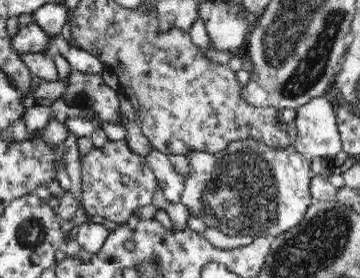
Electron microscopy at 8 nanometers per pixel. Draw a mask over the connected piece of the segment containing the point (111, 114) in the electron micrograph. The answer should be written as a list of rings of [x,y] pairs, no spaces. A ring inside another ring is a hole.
[[[72,69],[68,78],[65,80],[64,94],[54,101],[51,105],[31,106],[24,113],[26,130],[33,132],[43,130],[51,118],[63,122],[67,118],[84,117],[85,119],[96,119],[99,127],[103,123],[126,123],[126,118],[119,110],[119,97],[117,91],[105,84],[101,74],[81,73],[77,69]]]

